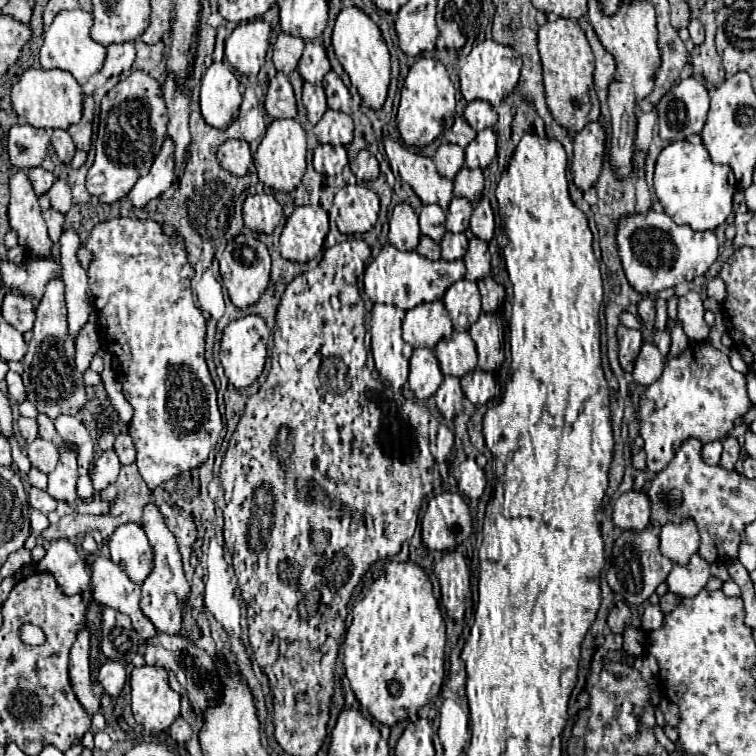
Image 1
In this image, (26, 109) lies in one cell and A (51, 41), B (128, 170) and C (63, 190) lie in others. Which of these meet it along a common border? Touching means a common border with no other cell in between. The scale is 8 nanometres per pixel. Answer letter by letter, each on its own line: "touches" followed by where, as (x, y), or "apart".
A: touches (64, 70)
B: apart
C: apart

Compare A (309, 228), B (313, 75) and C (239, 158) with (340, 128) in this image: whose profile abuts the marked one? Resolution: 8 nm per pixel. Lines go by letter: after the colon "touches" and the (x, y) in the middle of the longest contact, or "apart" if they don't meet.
A: apart
B: apart
C: apart

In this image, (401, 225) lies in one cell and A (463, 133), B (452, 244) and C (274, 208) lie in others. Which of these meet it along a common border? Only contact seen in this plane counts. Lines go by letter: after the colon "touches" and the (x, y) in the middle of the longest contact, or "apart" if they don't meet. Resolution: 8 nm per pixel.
A: apart
B: apart
C: apart

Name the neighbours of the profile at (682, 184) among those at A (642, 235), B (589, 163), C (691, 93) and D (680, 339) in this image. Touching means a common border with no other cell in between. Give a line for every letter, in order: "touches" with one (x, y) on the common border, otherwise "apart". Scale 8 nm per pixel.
A: touches (685, 225)
B: apart
C: touches (677, 140)
D: apart

